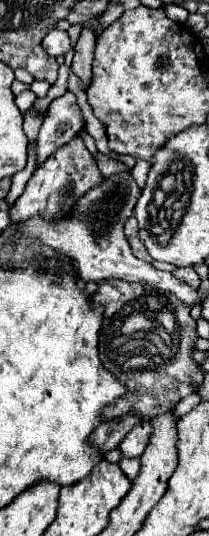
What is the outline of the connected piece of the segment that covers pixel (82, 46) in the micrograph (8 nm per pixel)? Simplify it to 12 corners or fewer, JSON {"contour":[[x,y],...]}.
{"contour":[[84,27],[74,47],[72,69],[86,89],[92,77],[94,37]]}

